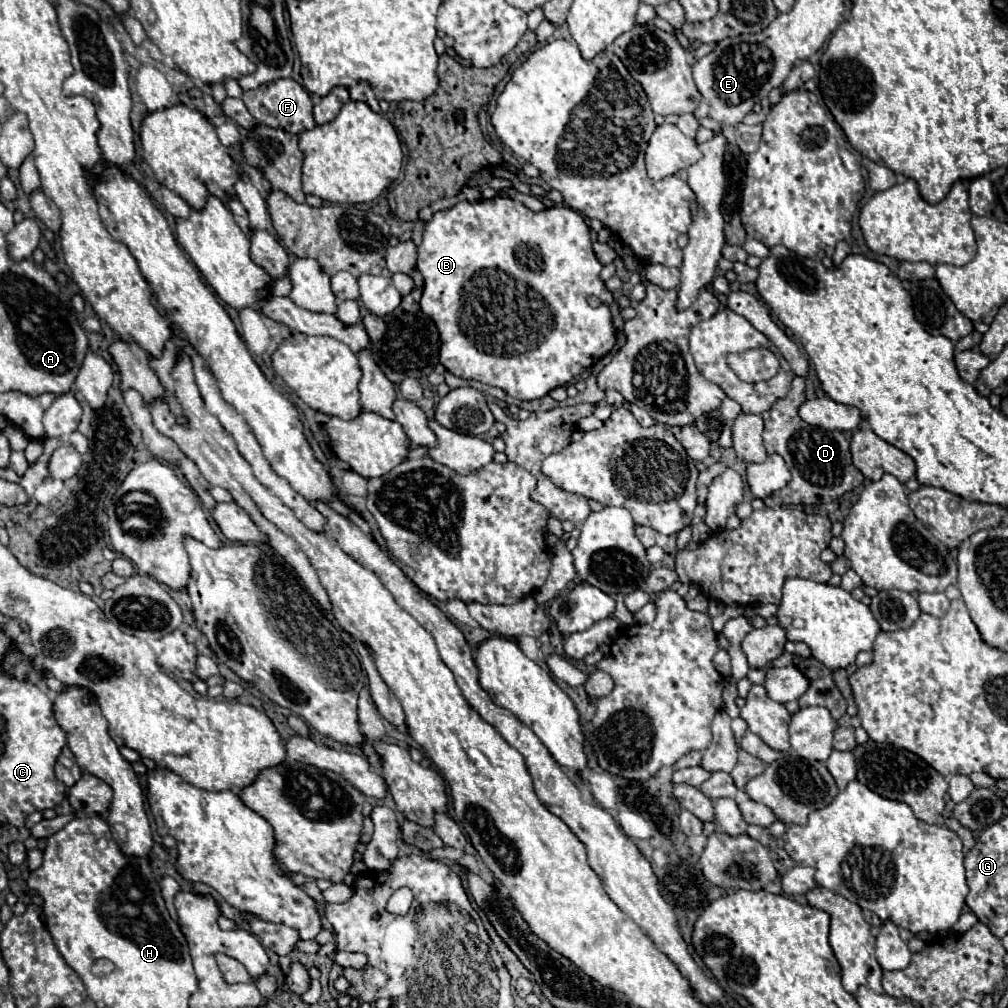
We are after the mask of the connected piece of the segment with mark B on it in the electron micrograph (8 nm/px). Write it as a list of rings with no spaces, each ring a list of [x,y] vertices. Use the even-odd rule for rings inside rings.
[[[495,196],[491,200],[481,200],[481,202],[459,202],[451,210],[445,212],[435,212],[431,222],[427,222],[425,232],[423,232],[423,242],[417,250],[417,262],[415,270],[423,276],[423,296],[421,296],[421,312],[435,322],[439,338],[441,338],[441,364],[455,376],[467,378],[467,380],[479,380],[489,386],[499,386],[503,388],[509,396],[517,400],[537,400],[545,394],[549,394],[553,388],[559,388],[567,382],[571,382],[577,374],[581,374],[585,368],[593,366],[597,360],[601,360],[607,352],[613,350],[615,346],[615,328],[609,312],[609,304],[613,302],[613,294],[605,290],[605,284],[599,280],[601,272],[601,262],[595,258],[595,252],[591,248],[591,238],[589,238],[589,228],[583,220],[581,214],[577,214],[569,206],[555,206],[555,208],[545,208],[541,212],[533,212],[521,202],[515,202],[505,196]],[[595,296],[601,300],[597,308],[589,306],[587,298]]]

